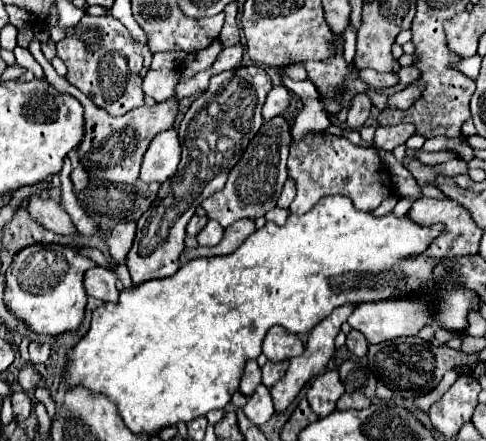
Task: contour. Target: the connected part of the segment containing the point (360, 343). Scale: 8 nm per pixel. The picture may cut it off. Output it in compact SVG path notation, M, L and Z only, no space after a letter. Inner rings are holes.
M351 331L349 335L347 335L347 349L351 351L351 353L355 353L357 357L363 357L365 353L367 353L367 347L369 347L369 343L367 343L367 339L359 333L359 331Z

